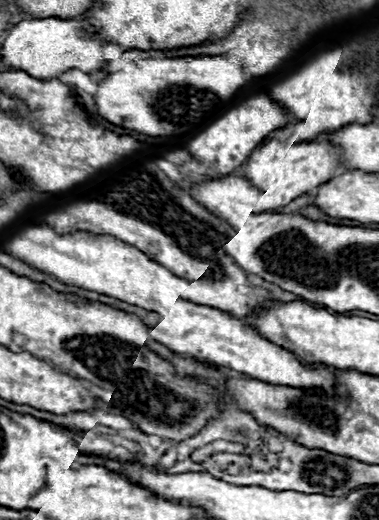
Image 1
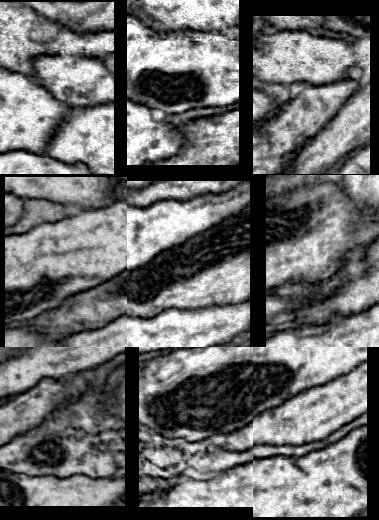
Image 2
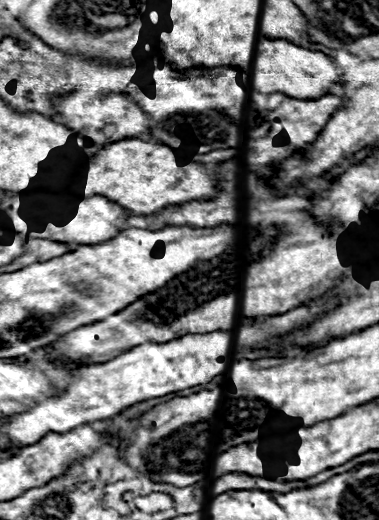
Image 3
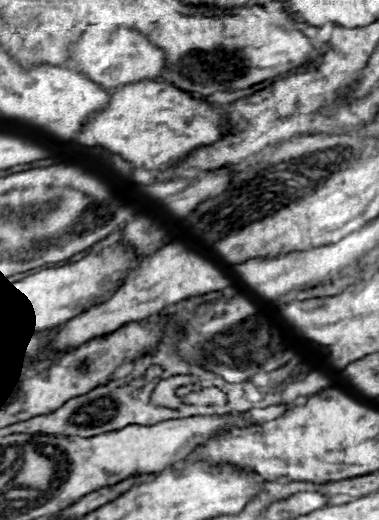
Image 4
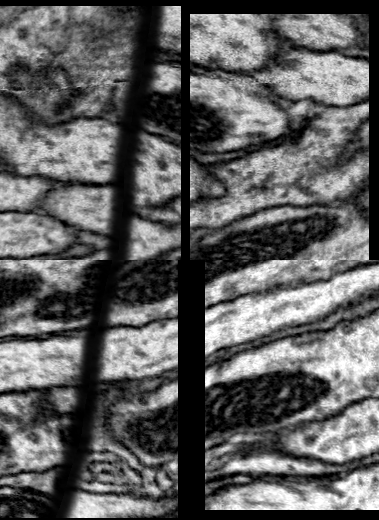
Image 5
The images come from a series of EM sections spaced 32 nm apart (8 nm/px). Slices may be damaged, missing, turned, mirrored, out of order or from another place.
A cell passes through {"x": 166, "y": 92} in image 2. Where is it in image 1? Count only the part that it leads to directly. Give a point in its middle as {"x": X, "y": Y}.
{"x": 194, "y": 97}

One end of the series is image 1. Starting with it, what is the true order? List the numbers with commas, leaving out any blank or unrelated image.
1, 5, 4, 3, 2

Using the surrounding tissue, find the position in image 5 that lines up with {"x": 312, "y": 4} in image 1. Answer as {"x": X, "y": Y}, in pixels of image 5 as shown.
{"x": 122, "y": 15}

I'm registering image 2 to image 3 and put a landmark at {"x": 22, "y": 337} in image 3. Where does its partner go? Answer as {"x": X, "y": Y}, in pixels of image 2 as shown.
{"x": 35, "y": 301}

